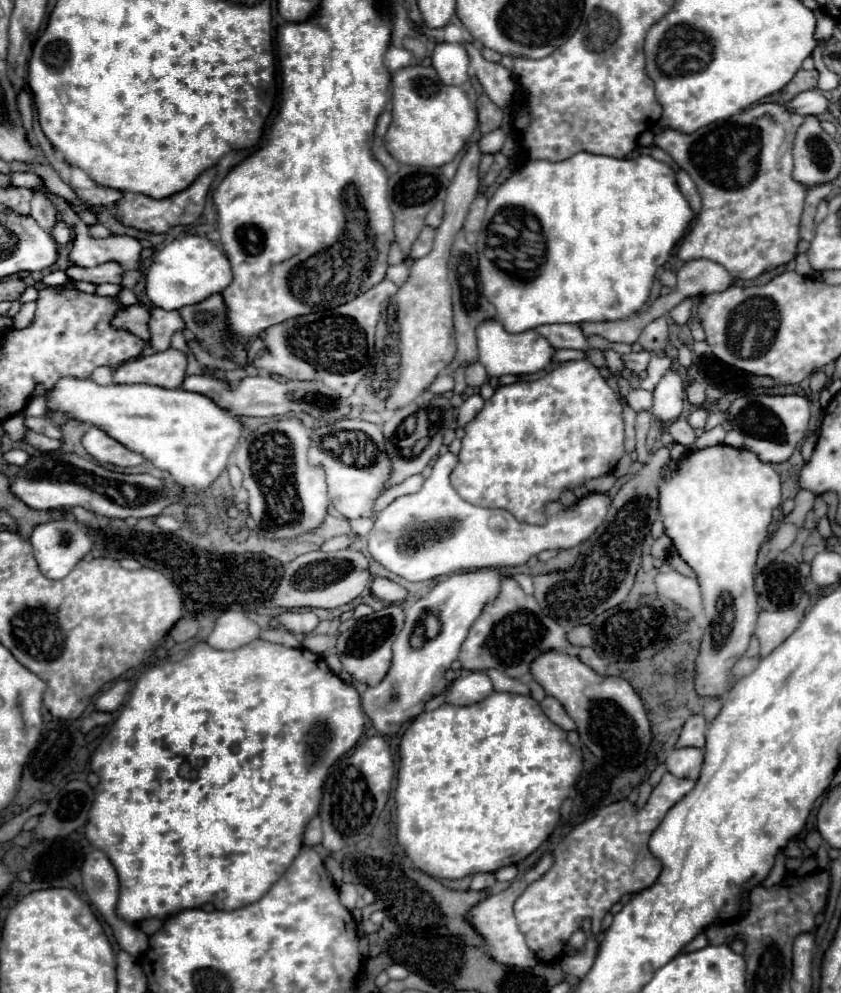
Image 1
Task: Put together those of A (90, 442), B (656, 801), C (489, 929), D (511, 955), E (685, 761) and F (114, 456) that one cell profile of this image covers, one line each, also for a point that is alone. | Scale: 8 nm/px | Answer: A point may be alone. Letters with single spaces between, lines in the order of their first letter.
A F
B
C D
E

